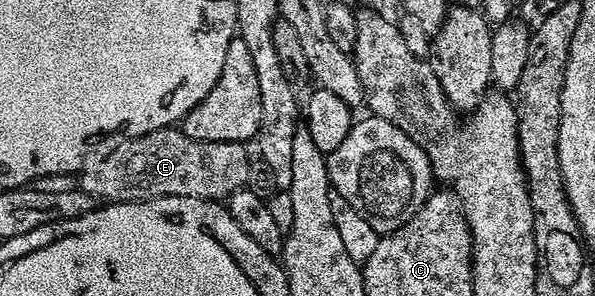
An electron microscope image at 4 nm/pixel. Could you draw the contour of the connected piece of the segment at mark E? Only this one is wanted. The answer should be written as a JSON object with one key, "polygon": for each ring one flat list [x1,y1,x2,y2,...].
{"polygon":[[173,127,170,129,159,129,157,133,151,133,145,137,139,137,133,141,128,141,122,147,118,147,118,151,114,151,104,161,99,161,98,164,93,165,91,169,87,170,82,177,83,192,91,194,97,199,107,199,112,203,119,203,122,201,149,201,150,199,158,199,159,197,197,197,203,201,218,201,223,202,225,199,231,198,233,193,240,191,249,184,248,180,253,180,253,166,254,159,248,154,249,146,244,143,214,143,199,141,198,139,190,138,184,133,183,128]]}

